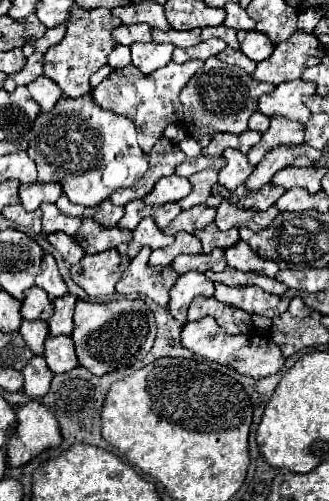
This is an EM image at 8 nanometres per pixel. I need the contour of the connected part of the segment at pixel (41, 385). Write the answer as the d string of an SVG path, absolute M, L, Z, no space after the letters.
M35 356L21 372L25 376L23 390L29 398L41 398L49 392L49 384L53 380L53 374L47 368L47 362L43 356Z

